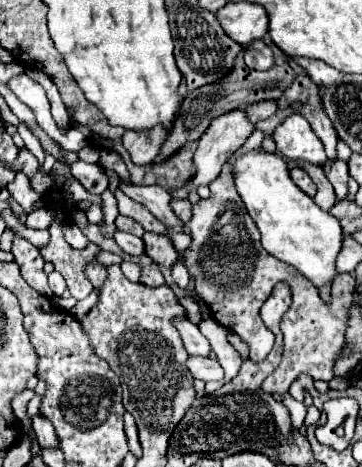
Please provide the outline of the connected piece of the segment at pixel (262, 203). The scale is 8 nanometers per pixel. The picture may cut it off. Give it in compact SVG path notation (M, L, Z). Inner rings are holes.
M253 150L233 162L233 174L237 192L261 232L263 248L281 262L293 266L315 288L325 284L331 286L339 276L335 262L343 246L339 220L331 212L319 208L311 196L291 182L289 166L277 154Z

